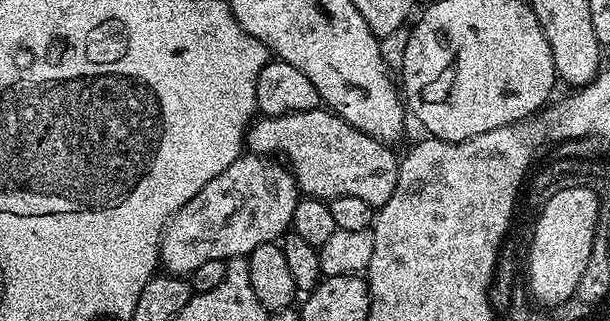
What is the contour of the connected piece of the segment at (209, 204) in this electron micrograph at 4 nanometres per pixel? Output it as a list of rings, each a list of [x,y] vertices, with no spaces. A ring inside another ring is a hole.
[[[244,153],[171,217],[159,239],[162,269],[176,276],[190,276],[209,260],[241,258],[261,244],[282,239],[288,233],[293,208],[297,208],[300,197],[295,177],[282,161]]]

